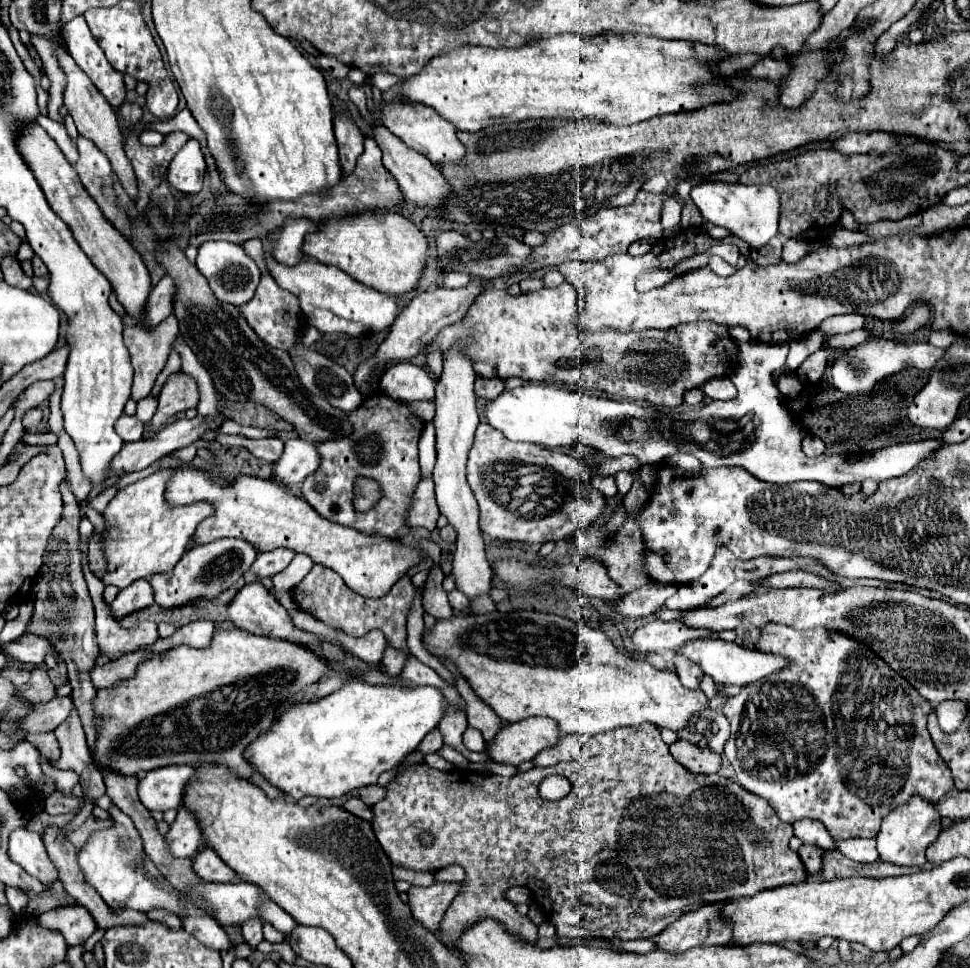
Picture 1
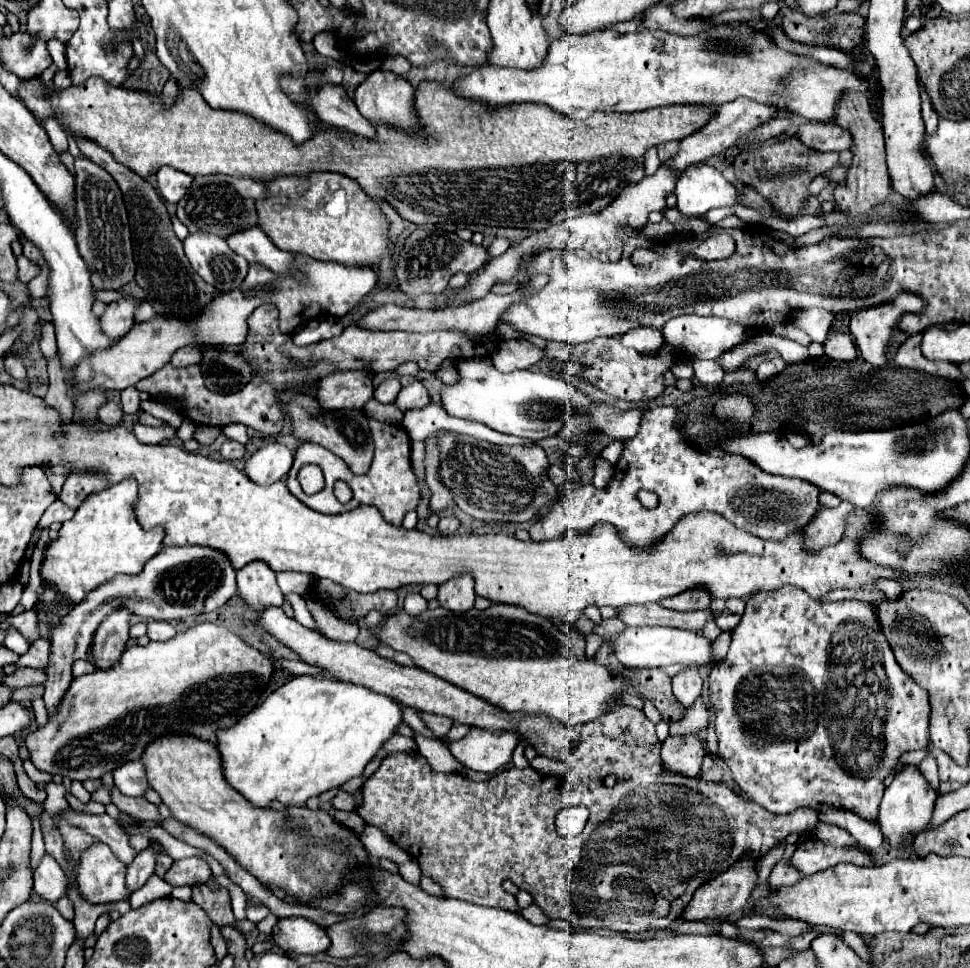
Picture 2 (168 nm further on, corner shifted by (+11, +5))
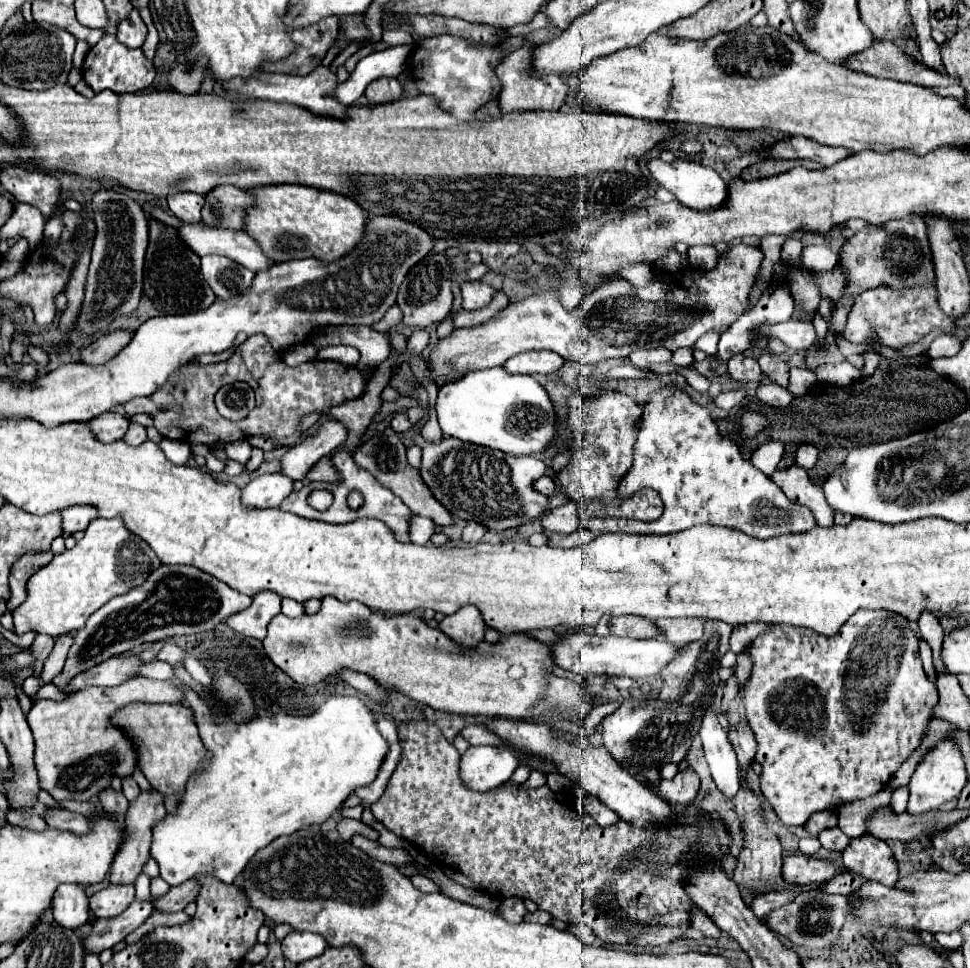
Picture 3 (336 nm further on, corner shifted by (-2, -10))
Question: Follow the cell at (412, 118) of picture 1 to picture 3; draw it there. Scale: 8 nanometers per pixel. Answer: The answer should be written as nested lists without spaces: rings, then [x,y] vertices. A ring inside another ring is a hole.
[[[382,77],[382,79],[372,81],[364,95],[366,95],[368,103],[372,103],[372,105],[392,103],[392,101],[398,101],[402,97],[402,85],[398,83],[398,79]]]

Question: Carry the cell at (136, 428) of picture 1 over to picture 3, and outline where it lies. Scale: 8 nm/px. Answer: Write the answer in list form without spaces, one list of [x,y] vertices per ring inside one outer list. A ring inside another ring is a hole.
[[[108,411],[108,413],[100,413],[98,417],[94,417],[90,421],[90,429],[94,431],[94,435],[98,435],[98,439],[102,439],[104,443],[110,441],[118,441],[126,435],[130,421],[116,413],[116,411]]]

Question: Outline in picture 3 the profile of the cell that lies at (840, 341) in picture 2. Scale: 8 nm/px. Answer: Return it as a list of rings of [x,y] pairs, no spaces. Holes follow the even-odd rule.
[[[864,353],[862,355],[864,357],[864,365],[862,365],[862,375],[872,375],[874,371],[876,371],[876,367],[878,367],[878,361],[880,361],[880,355],[876,355],[876,353]]]

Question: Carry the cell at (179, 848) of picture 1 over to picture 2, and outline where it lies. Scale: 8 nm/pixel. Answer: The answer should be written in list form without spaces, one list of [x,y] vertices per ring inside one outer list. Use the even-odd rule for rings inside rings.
[[[151,848],[143,850],[141,854],[137,854],[137,858],[133,860],[131,866],[127,866],[127,886],[129,886],[129,894],[133,894],[135,890],[139,890],[147,878],[153,874],[153,866],[155,866],[155,860],[161,852],[153,852]]]

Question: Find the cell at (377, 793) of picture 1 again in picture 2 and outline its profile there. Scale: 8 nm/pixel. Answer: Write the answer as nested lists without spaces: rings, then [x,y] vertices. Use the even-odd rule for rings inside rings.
[[[339,790],[339,794],[331,800],[331,804],[333,804],[333,808],[337,808],[337,810],[353,810],[353,796],[351,794],[347,794],[347,792],[343,792],[343,790]]]

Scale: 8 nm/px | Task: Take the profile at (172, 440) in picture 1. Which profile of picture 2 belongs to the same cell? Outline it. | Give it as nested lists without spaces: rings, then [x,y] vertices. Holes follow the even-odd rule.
[[[71,474],[65,478],[63,488],[59,492],[59,500],[71,508],[79,508],[79,504],[89,498],[91,494],[97,494],[107,484],[107,478],[103,474]]]

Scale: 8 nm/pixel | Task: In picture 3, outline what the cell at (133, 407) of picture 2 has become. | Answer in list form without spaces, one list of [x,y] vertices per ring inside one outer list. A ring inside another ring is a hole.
[[[130,423],[130,429],[126,431],[124,441],[126,443],[132,443],[132,445],[144,443],[146,441],[146,427],[144,425],[138,425],[138,423]]]

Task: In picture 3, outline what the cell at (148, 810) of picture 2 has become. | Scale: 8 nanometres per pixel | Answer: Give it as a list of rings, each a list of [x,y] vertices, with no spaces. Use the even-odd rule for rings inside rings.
[[[108,787],[106,791],[102,791],[98,795],[98,801],[102,805],[102,809],[108,813],[108,815],[114,815],[114,817],[122,817],[126,811],[128,811],[128,801],[122,793],[114,791],[112,787]]]

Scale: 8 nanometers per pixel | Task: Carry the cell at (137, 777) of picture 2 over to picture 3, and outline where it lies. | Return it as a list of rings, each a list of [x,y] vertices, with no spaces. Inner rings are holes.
[[[126,777],[126,779],[122,781],[122,793],[126,795],[126,799],[128,799],[128,801],[134,801],[142,791],[140,791],[138,783],[136,783],[132,777]]]

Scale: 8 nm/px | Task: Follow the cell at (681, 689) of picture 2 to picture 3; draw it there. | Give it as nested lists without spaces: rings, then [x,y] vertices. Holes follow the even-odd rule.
[[[708,701],[704,705],[704,717],[700,723],[700,741],[704,747],[704,755],[712,773],[714,783],[726,797],[734,797],[738,793],[738,763],[734,747],[724,733],[714,701]]]

